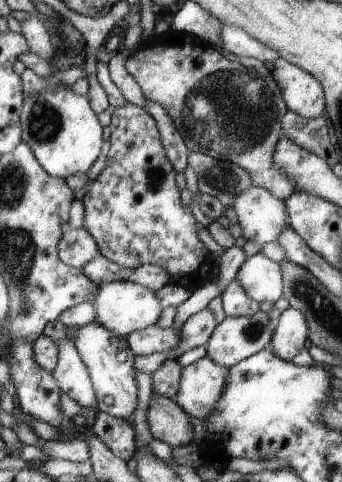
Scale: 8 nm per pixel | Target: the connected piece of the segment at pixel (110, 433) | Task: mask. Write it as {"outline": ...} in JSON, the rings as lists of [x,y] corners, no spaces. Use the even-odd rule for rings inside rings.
{"outline":[[[99,412],[92,427],[94,435],[98,436],[118,458],[128,459],[137,450],[134,427],[127,420]]]}

